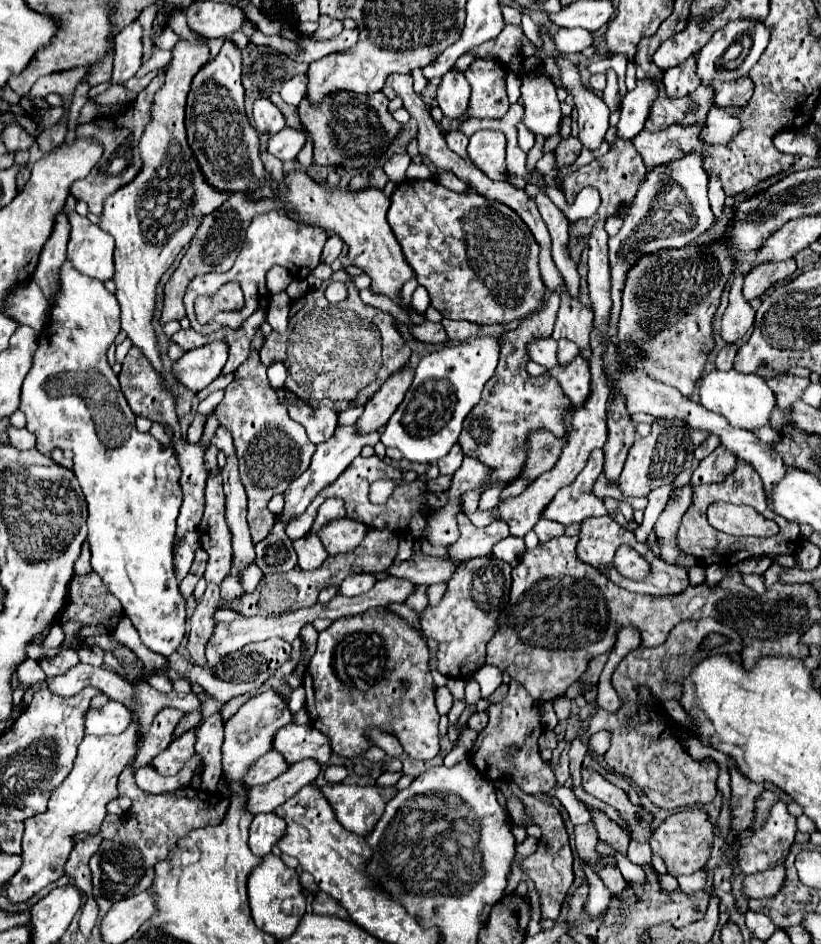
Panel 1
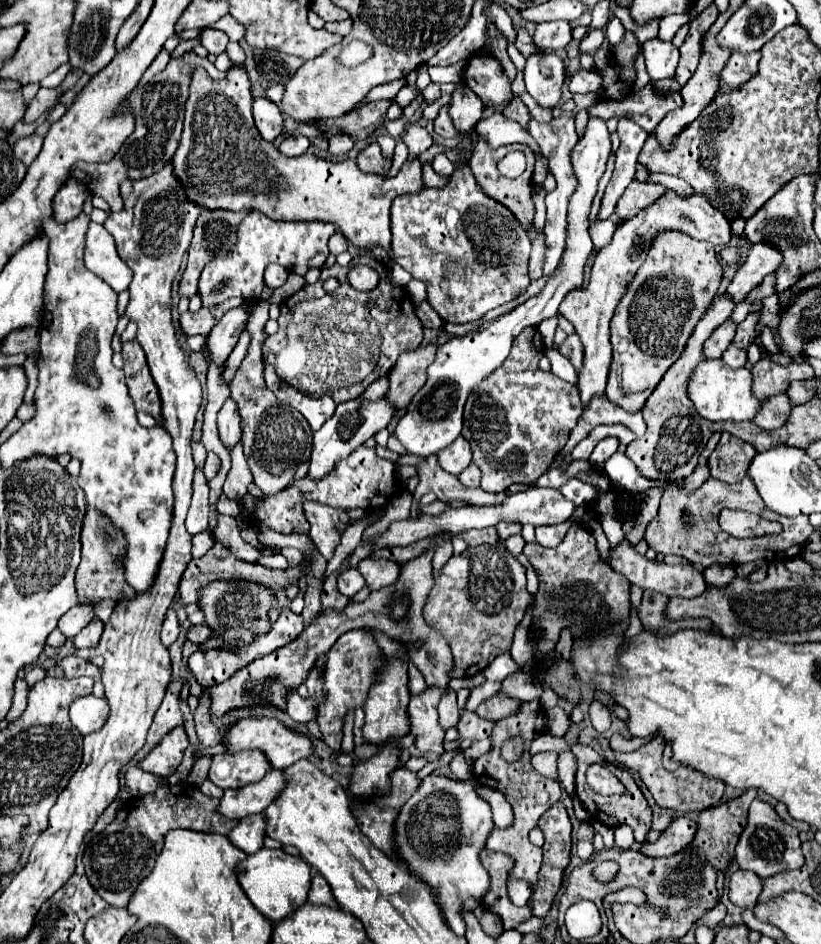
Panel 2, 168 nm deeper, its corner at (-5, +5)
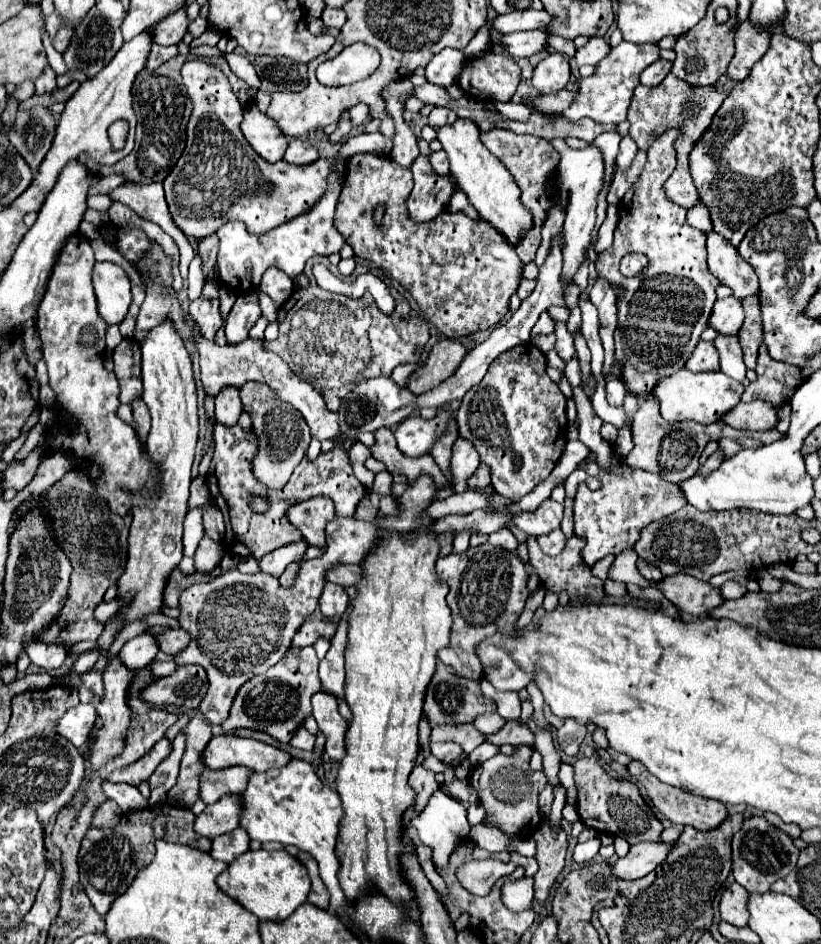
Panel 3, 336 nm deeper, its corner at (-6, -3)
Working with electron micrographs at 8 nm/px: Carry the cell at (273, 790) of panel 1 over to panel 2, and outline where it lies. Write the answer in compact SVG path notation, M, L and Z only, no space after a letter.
M271 769L261 781L249 783L241 789L227 789L221 797L219 813L229 819L243 819L255 813L263 813L271 801L279 795L279 789L283 789L283 769Z

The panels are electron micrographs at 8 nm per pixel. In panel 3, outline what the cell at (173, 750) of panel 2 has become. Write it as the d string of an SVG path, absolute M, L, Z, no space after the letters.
M160 739L144 757L140 757L140 761L134 761L128 767L112 771L106 779L112 781L112 783L128 783L128 785L138 787L142 781L146 781L154 773L158 763L164 757L168 757L170 751L172 751L172 745L166 739Z

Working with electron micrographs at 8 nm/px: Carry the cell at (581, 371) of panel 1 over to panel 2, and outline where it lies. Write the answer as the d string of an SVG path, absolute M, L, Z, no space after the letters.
M569 335L567 341L563 345L559 345L559 351L571 361L571 365L579 373L579 369L583 367L583 345L581 345L579 337L577 335Z

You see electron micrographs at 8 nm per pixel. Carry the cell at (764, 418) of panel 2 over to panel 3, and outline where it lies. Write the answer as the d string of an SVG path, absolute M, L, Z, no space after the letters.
M752 401L740 403L736 409L730 409L728 415L720 417L726 425L734 429L752 429L752 431L766 431L776 425L776 411L766 401Z

